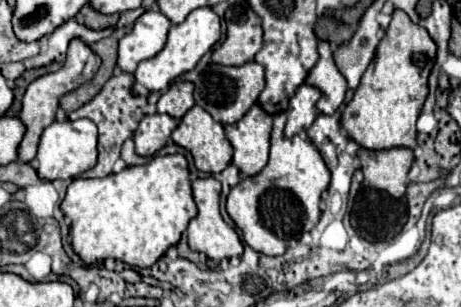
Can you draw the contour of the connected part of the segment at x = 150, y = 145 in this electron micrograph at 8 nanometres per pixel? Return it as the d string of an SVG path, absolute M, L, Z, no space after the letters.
M145 115L133 135L135 153L143 157L155 155L171 137L171 131L177 127L177 121L169 115Z

